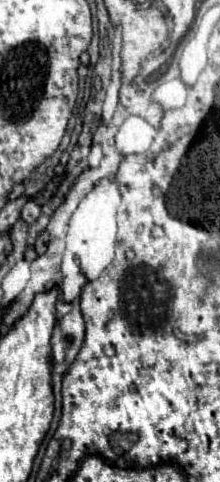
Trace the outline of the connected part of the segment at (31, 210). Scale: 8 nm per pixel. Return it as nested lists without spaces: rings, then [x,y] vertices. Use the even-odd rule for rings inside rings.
[[[29,200],[29,202],[23,206],[23,212],[21,212],[21,220],[25,220],[27,224],[31,224],[31,222],[35,222],[35,220],[39,218],[39,214],[41,214],[41,206],[39,206],[37,202]]]

